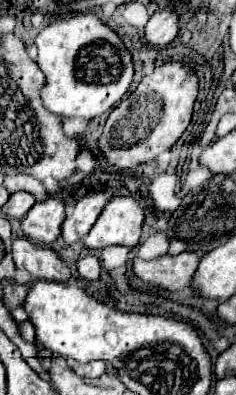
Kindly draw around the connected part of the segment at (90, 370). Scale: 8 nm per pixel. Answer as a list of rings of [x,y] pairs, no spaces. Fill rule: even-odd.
[[[70,360],[70,368],[82,378],[100,378],[106,372],[106,364],[102,360],[96,360],[90,364],[80,364],[80,362]]]

